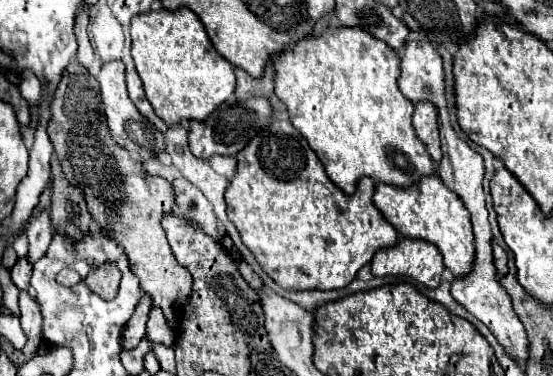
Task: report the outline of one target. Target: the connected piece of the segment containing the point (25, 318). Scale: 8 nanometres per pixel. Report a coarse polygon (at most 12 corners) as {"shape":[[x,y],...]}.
{"shape":[[27,291],[19,293],[21,327],[29,341],[23,349],[31,359],[41,341],[41,311]]}

